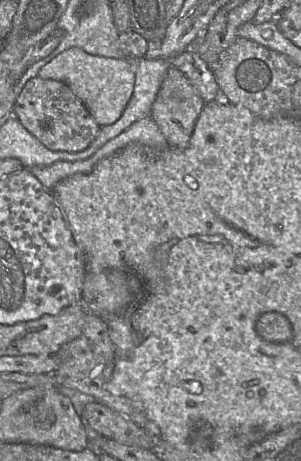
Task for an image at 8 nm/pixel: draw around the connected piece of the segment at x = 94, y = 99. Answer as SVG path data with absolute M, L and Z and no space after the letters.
M80 48L61 52L44 65L37 76L66 84L100 126L119 119L130 101L135 85L134 67L129 61L91 55Z

